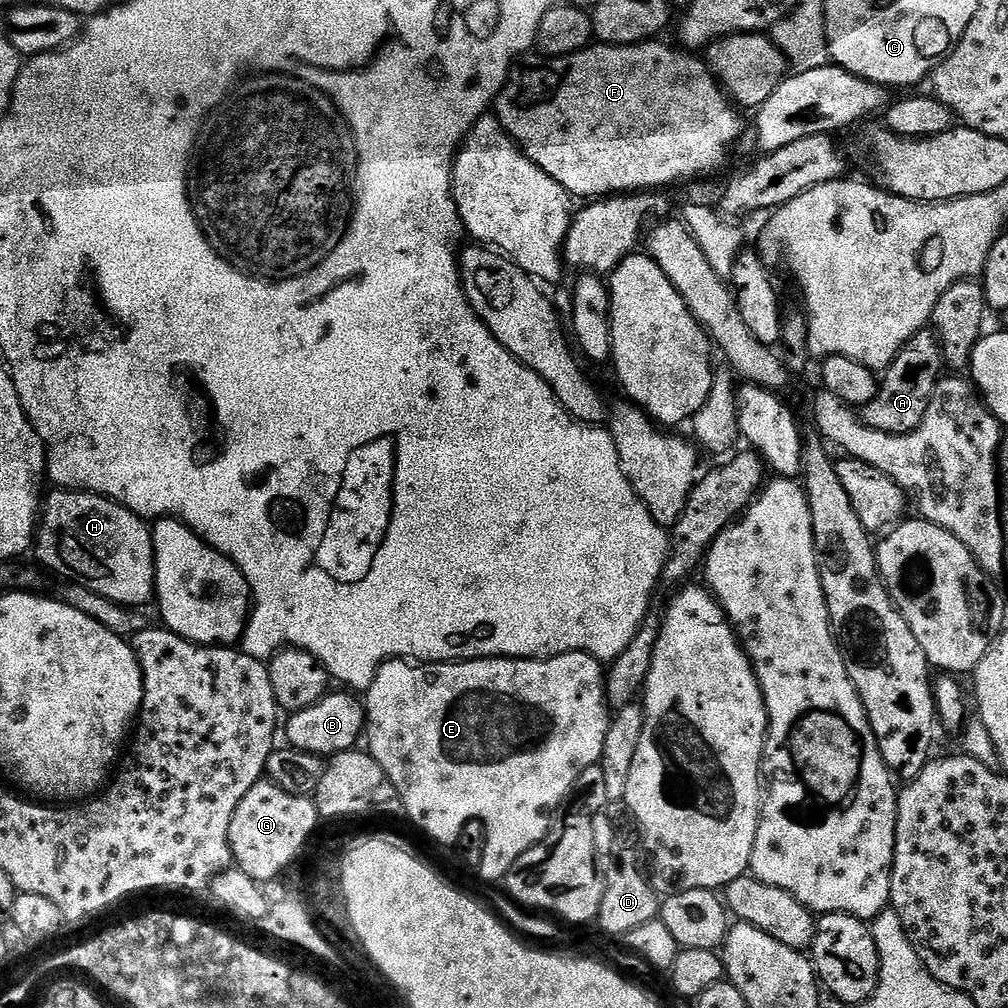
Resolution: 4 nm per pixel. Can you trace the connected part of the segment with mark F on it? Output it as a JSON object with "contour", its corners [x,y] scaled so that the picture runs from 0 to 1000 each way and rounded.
{"contour":[[[640,42],[638,44],[596,44],[584,46],[575,52],[565,52],[563,56],[550,56],[547,59],[536,58],[533,63],[520,63],[509,66],[503,83],[496,90],[490,104],[490,114],[496,120],[504,134],[516,144],[516,148],[550,181],[554,181],[568,195],[602,196],[612,192],[634,192],[640,188],[663,188],[666,183],[675,183],[678,179],[687,179],[689,175],[702,175],[710,171],[722,159],[722,150],[734,139],[738,131],[738,119],[735,108],[724,98],[721,91],[714,85],[713,79],[706,74],[693,55],[684,54],[674,47],[666,48],[655,42]]]}

